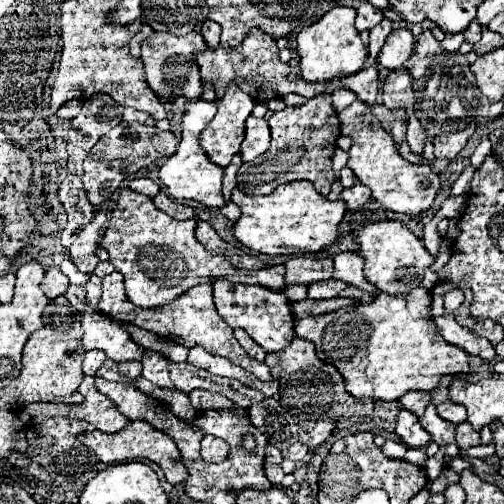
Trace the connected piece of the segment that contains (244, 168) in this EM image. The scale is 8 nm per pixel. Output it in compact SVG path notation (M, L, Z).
M319 94L303 106L285 106L283 110L273 112L267 122L271 128L271 146L253 162L241 164L237 172L237 188L243 190L243 194L255 196L271 194L277 186L293 180L309 180L319 194L327 196L335 182L331 156L341 134L337 114L331 106L331 94Z

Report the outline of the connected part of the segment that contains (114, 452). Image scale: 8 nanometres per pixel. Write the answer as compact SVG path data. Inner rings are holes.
M139 420L139 422L129 422L125 428L121 428L115 434L105 434L99 430L89 430L87 432L87 448L93 450L97 454L97 458L105 464L113 464L113 462L123 462L123 460L137 460L137 458L145 458L151 462L157 462L161 466L161 470L167 474L167 482L169 484L179 484L187 478L187 468L181 462L181 454L175 446L175 442L165 436L163 432L155 430L151 424Z

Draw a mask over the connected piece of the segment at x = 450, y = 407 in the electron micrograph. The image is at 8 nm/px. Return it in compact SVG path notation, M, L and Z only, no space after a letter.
M451 400L437 404L437 412L439 412L441 418L445 418L445 420L449 420L453 424L461 424L461 422L467 420L467 410L461 404L455 404Z

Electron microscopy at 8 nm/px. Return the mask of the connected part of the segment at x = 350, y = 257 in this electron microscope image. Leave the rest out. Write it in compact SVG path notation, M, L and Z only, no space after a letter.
M343 252L335 256L335 266L333 266L333 278L343 280L347 284L355 284L359 288L367 288L369 292L375 292L365 276L363 276L363 258L357 256L355 252Z

